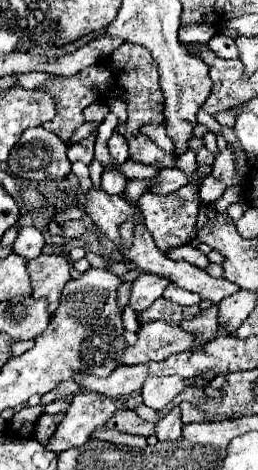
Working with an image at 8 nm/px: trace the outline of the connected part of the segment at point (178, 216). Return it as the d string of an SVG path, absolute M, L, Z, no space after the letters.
M183 186L177 192L171 192L167 196L157 196L157 194L145 192L139 198L139 202L137 202L139 210L143 214L145 226L151 232L157 248L161 248L165 252L167 248L183 246L183 244L189 244L193 240L195 224L197 224L197 214L199 214L199 202L201 200L199 200L197 188L191 188L191 186Z

